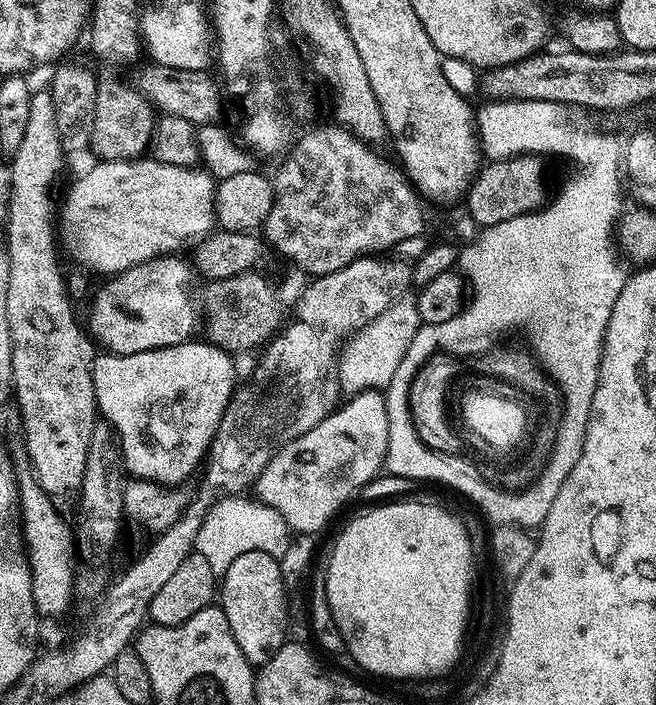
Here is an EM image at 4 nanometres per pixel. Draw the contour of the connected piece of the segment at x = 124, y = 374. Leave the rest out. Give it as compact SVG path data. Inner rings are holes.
M211 342L196 343L142 354L94 356L96 407L118 441L129 477L159 486L180 486L207 457L238 379L229 353Z

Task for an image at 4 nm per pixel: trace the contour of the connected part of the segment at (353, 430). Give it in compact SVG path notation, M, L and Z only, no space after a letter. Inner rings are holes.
M380 390L357 392L348 398L348 401L346 400L337 407L335 412L330 413L322 422L318 422L314 430L302 434L297 440L281 448L254 485L255 491L260 491L259 499L267 507L269 504L280 515L277 517L287 524L293 533L312 534L308 532L322 531L335 518L336 511L359 488L366 487L376 475L381 475L388 441L388 419L386 418L384 393Z

